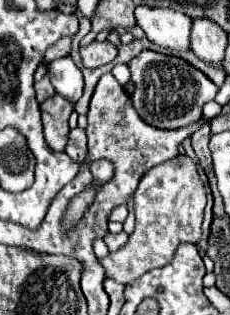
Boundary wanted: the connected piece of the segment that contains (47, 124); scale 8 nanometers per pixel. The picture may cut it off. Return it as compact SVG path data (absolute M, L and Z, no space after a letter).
M54 94L40 104L44 136L52 150L58 150L58 152L64 150L64 144L66 144L68 132L70 132L68 118L70 118L72 110L74 110L74 102L66 100L60 94Z

